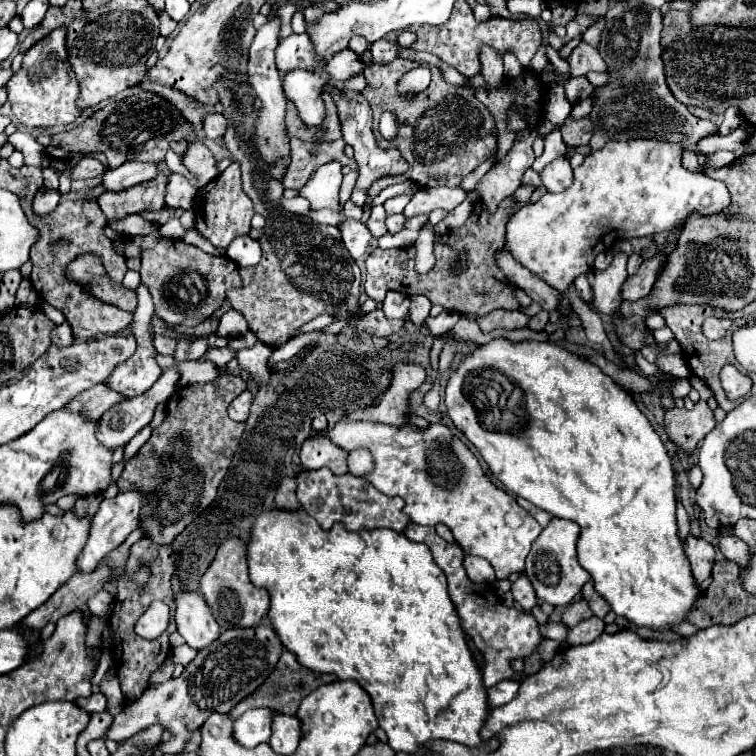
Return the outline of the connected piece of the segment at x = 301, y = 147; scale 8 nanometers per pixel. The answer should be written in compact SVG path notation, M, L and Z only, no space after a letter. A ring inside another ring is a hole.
M294 137L290 143L290 157L292 157L292 163L284 177L286 189L300 189L308 181L312 171L316 171L320 165L334 161L334 159L338 159L342 165L356 167L356 163L344 155L342 139L308 143L308 141L300 141Z

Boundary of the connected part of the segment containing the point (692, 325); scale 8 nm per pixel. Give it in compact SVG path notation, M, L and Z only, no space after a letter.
M676 305L676 307L662 309L662 315L664 315L668 327L674 331L676 339L682 343L682 347L684 347L684 353L682 353L682 355L684 355L688 367L692 369L692 373L694 373L696 377L700 377L700 379L714 391L714 397L718 399L720 407L722 407L724 411L732 411L734 407L738 407L738 405L740 405L740 399L730 401L730 399L726 397L722 385L720 385L720 377L718 377L720 371L722 371L722 367L724 367L726 363L736 363L736 357L734 357L734 353L732 353L732 349L730 349L732 331L728 333L728 337L724 337L724 339L720 339L720 341L710 341L710 339L702 333L702 323L704 323L706 317L712 317L712 307L704 307L704 305Z

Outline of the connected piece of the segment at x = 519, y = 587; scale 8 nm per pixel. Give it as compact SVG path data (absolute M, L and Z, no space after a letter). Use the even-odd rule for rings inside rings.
M520 575L514 583L512 583L512 595L514 599L522 605L524 611L530 611L538 602L535 590L532 589L532 583L528 581L526 575Z

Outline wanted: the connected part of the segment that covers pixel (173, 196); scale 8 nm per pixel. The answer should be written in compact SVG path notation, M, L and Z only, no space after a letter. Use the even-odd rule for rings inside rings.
M170 175L168 187L166 187L166 205L170 207L180 207L180 209L192 209L192 201L196 197L196 187L186 181L184 175Z

